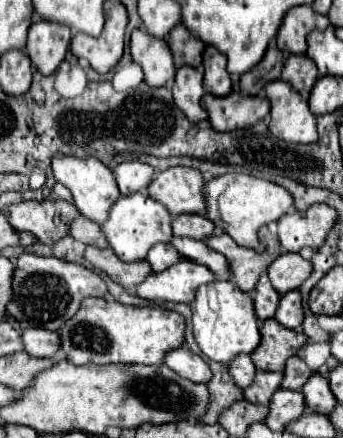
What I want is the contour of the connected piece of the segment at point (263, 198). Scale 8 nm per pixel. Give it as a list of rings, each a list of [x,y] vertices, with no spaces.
[[[248,174],[216,176],[204,184],[202,194],[206,200],[204,216],[212,220],[216,228],[222,228],[226,234],[230,234],[240,246],[248,246],[248,248],[260,246],[256,238],[260,226],[276,222],[284,212],[288,212],[288,208],[292,208],[292,196],[288,194],[288,190],[284,190],[274,182]]]

